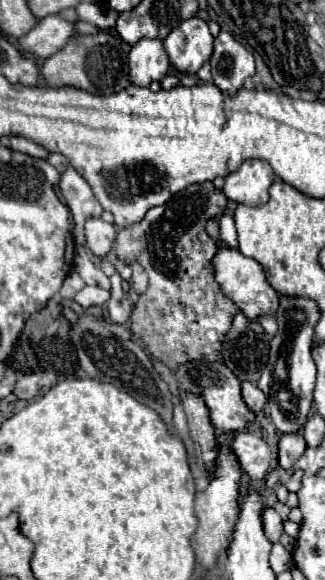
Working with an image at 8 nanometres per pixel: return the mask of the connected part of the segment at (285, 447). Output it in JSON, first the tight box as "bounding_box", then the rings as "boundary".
{"bounding_box":[278,434,306,468],"boundary":[[[283,434],[278,443],[278,463],[281,468],[291,468],[295,460],[306,450],[306,442],[301,434]]]}

